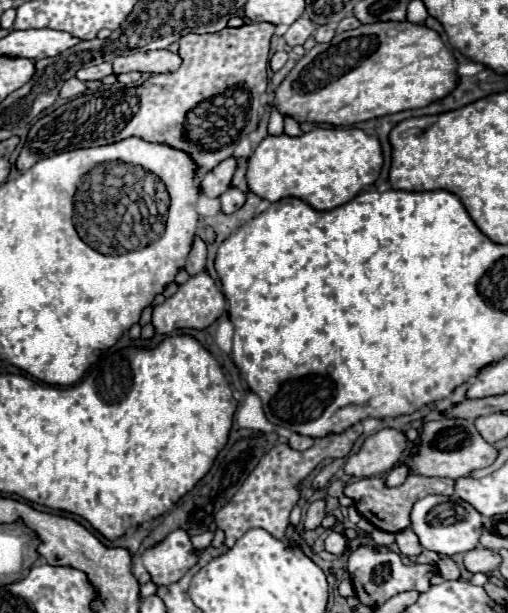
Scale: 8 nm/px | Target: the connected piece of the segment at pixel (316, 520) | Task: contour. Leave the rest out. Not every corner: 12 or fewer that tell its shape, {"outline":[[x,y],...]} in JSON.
{"outline":[[315,500],[309,504],[303,526],[315,530],[325,518],[325,502]]}

